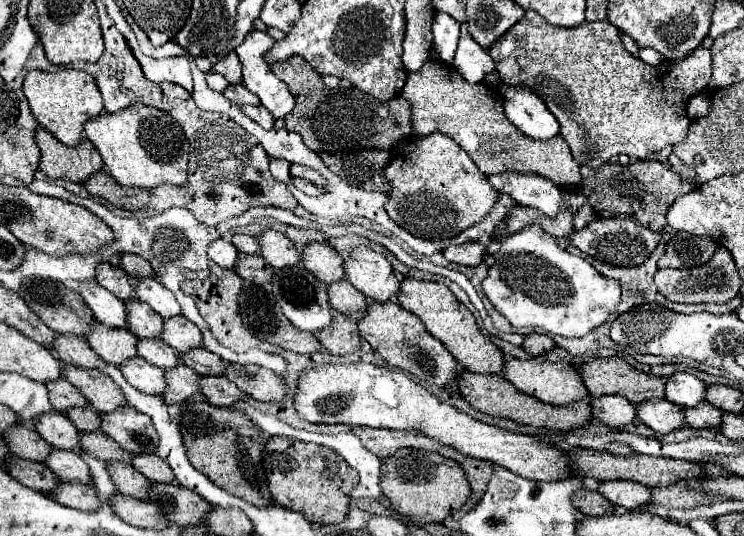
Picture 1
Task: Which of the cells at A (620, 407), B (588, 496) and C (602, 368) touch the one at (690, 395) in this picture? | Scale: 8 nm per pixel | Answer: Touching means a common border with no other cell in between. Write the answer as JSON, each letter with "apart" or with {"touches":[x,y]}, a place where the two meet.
{"A":"apart","B":"apart","C":{"touches":[664,389]}}

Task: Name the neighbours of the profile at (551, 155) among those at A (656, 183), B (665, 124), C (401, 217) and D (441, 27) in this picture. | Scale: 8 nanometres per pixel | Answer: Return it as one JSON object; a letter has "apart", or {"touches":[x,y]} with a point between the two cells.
{"A":{"touches":[581,177]},"B":{"touches":[570,150]},"C":{"touches":[456,143]},"D":{"touches":[445,62]}}

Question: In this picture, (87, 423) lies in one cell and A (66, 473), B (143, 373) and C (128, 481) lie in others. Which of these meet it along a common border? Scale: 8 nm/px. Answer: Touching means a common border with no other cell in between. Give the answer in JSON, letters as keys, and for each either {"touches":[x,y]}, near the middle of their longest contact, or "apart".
{"A":"apart","B":"apart","C":"apart"}

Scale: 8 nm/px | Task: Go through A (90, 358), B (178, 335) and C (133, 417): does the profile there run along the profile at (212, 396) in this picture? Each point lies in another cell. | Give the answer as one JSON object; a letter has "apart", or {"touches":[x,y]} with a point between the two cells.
{"A":"apart","B":"apart","C":"apart"}

